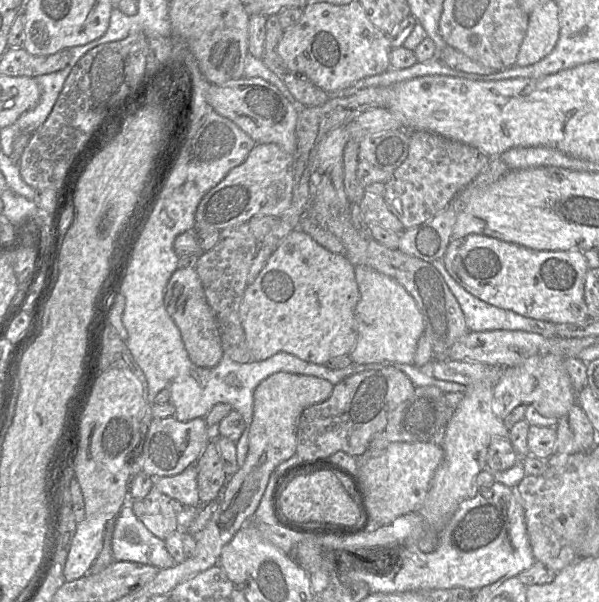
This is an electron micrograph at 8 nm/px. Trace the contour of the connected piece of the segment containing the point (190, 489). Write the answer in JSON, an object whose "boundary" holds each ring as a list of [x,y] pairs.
{"boundary":[[[191,463],[175,476],[151,476],[153,485],[163,494],[178,500],[183,506],[200,506],[197,477],[198,463]]]}

